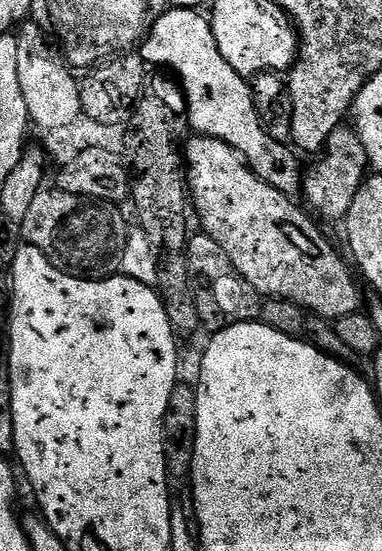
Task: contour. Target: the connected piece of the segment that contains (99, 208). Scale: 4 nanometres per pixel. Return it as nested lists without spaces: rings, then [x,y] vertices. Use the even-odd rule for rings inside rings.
[[[44,189],[33,197],[23,222],[26,246],[41,249],[64,275],[78,279],[110,279],[122,268],[129,222],[120,208],[98,199],[86,199],[58,189]]]

